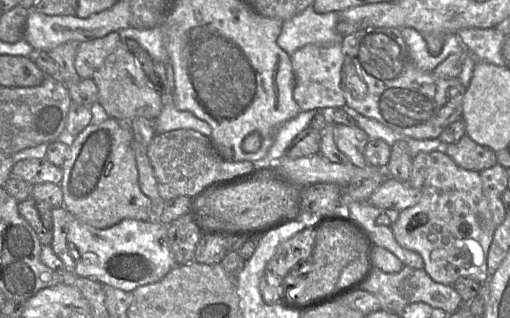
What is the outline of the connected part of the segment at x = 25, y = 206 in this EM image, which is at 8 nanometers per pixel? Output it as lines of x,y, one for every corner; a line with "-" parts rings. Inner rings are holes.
29,197
18,202
19,214
31,225
42,245
50,245
53,235
52,206
42,200

